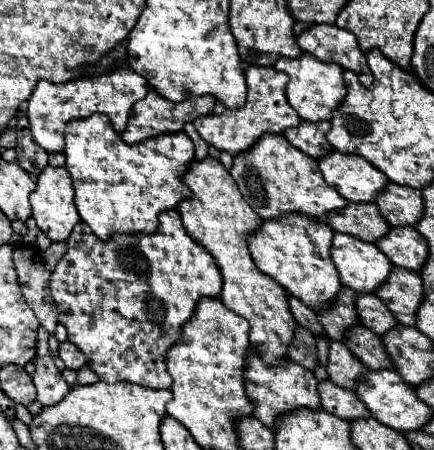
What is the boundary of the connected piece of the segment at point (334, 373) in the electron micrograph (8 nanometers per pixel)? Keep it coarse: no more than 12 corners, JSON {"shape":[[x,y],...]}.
{"shape":[[330,341],[328,377],[354,389],[366,367],[342,341]]}

